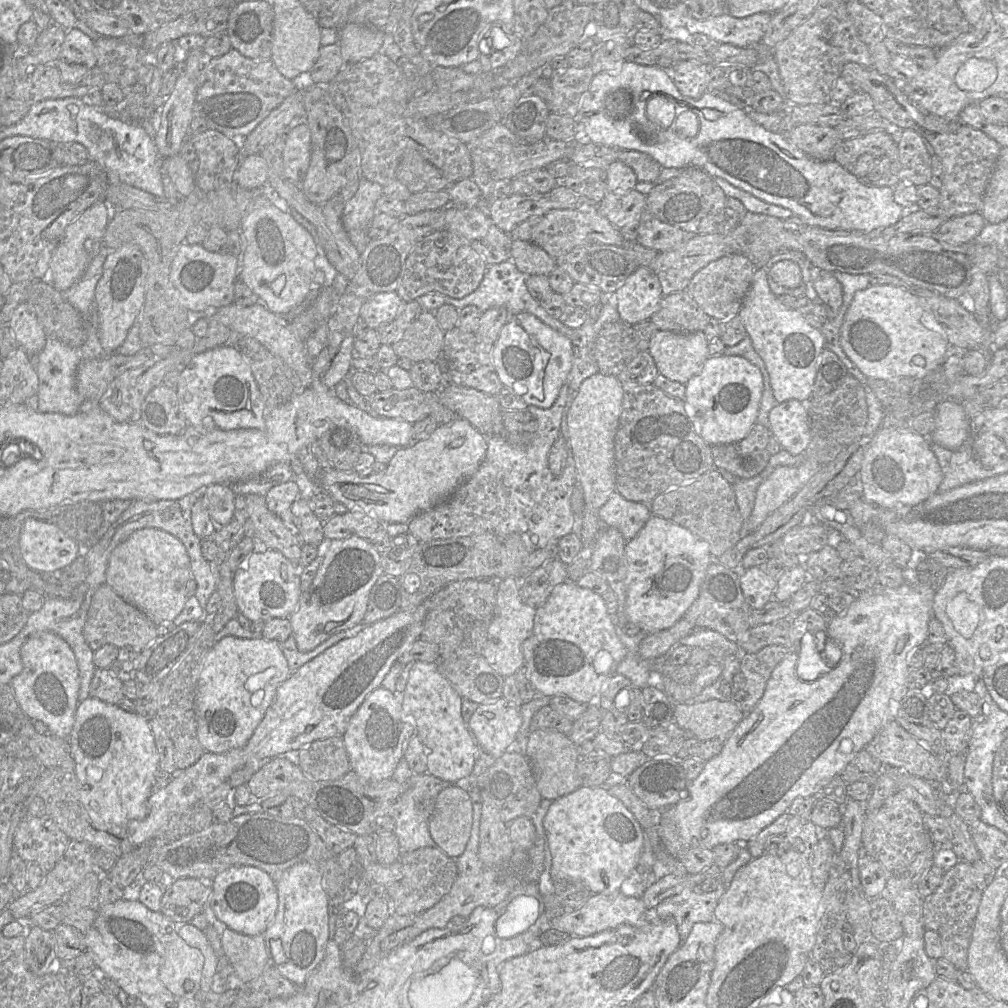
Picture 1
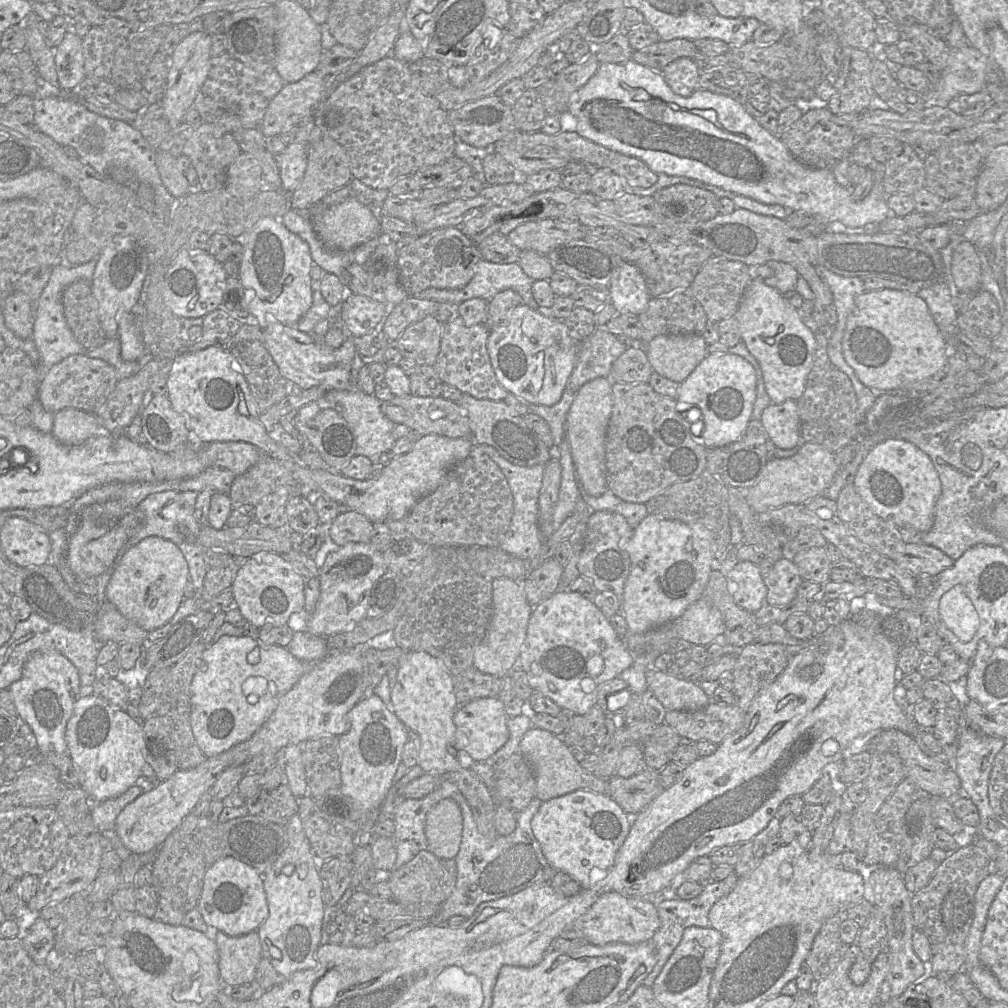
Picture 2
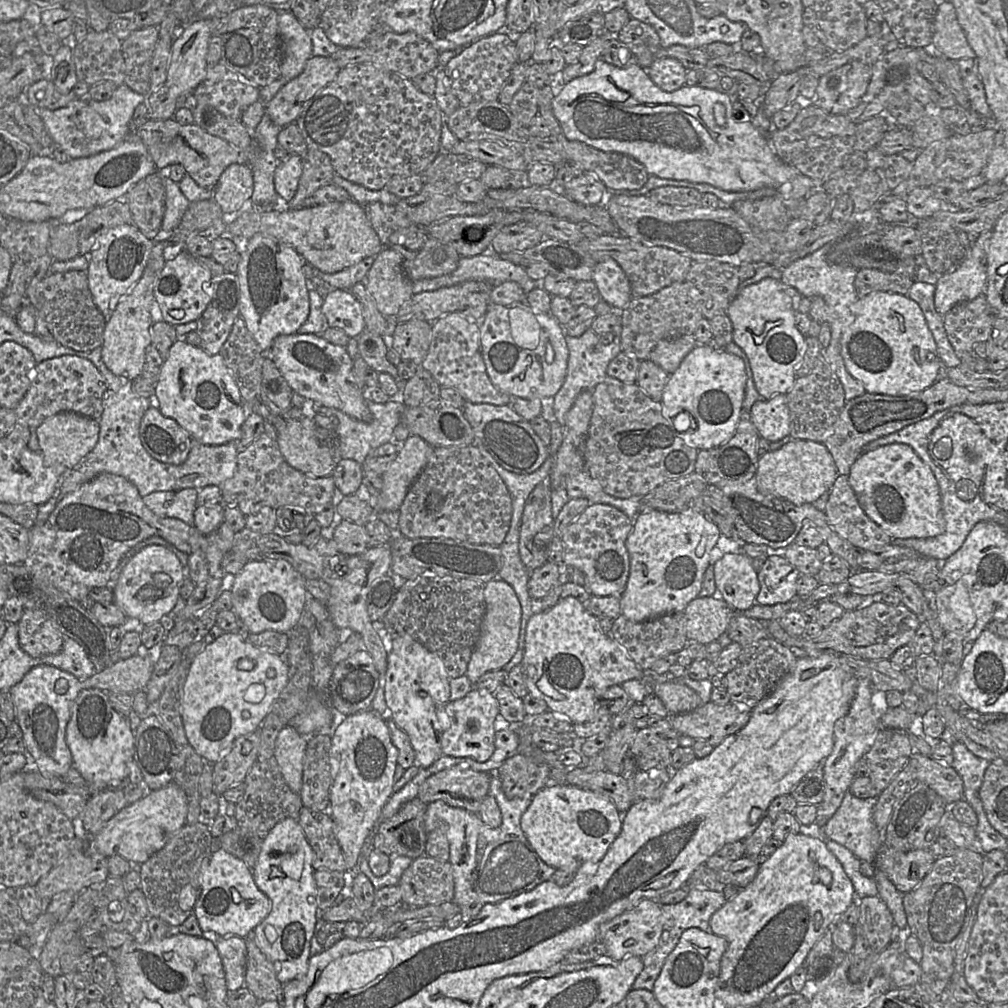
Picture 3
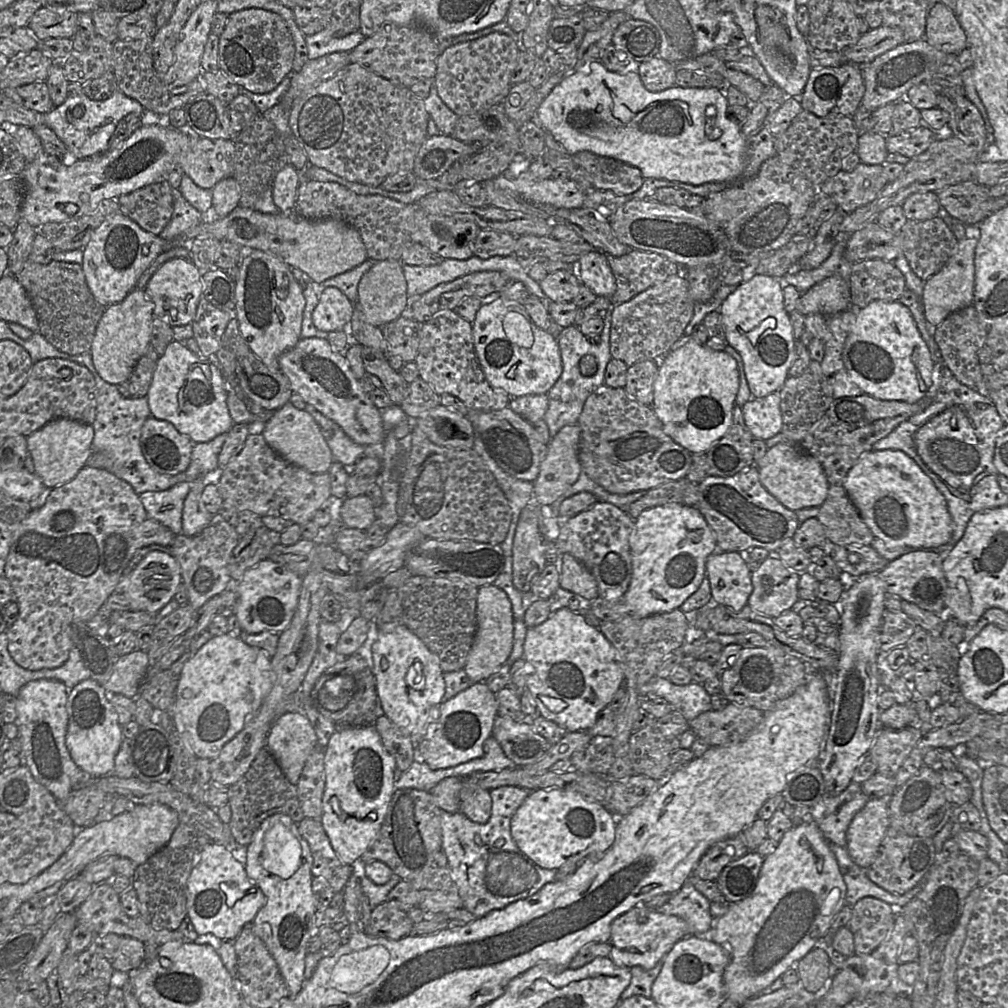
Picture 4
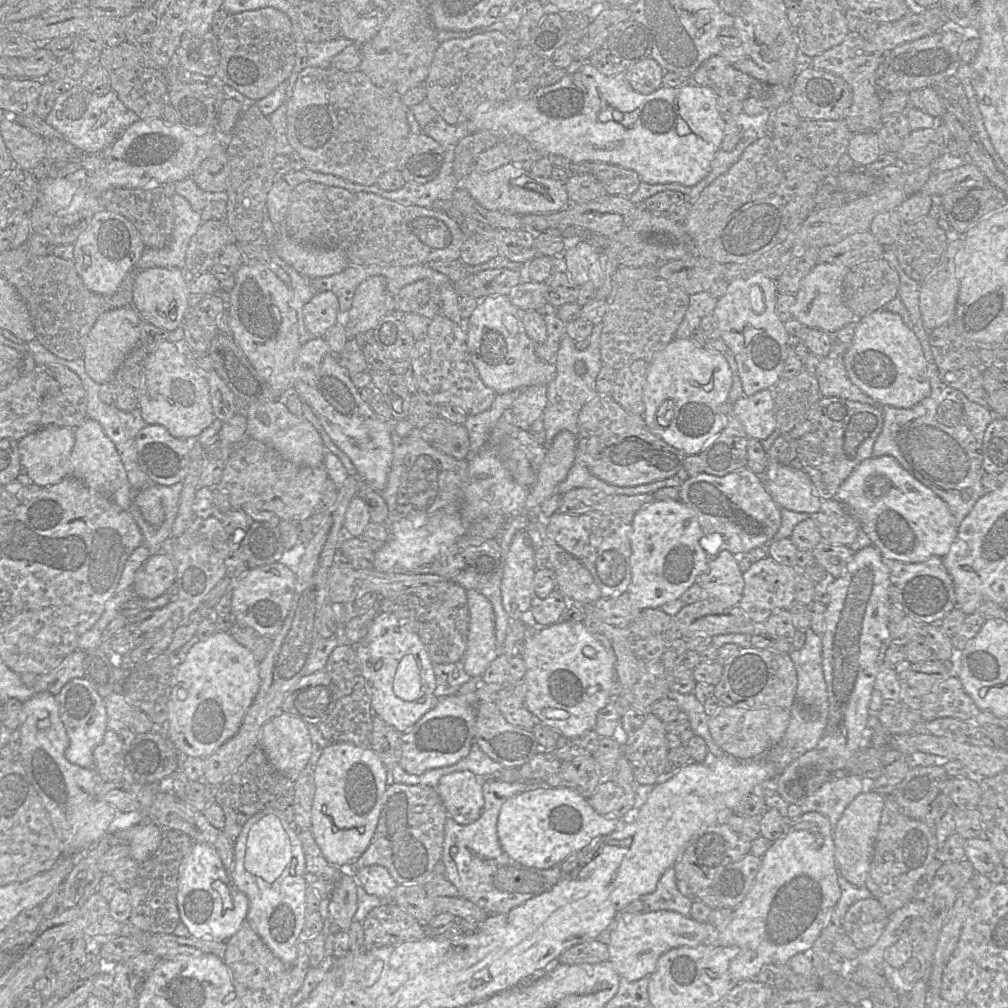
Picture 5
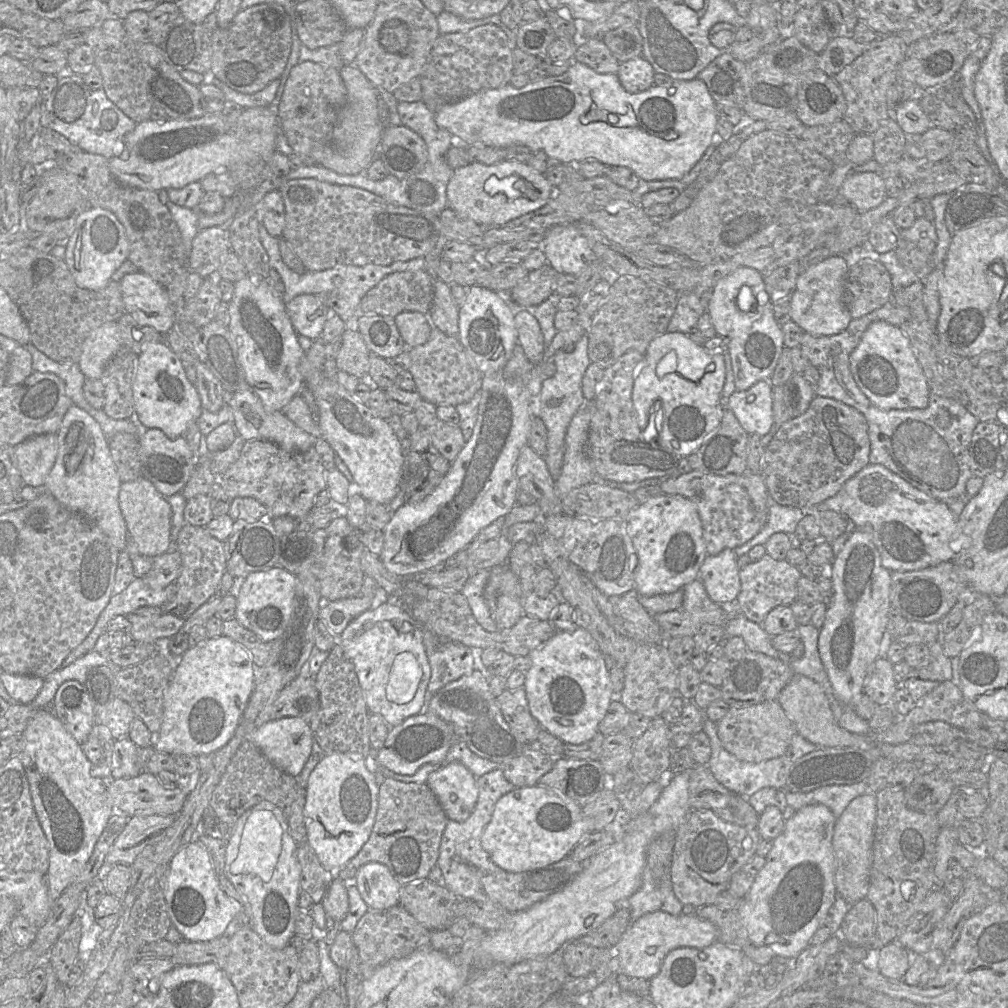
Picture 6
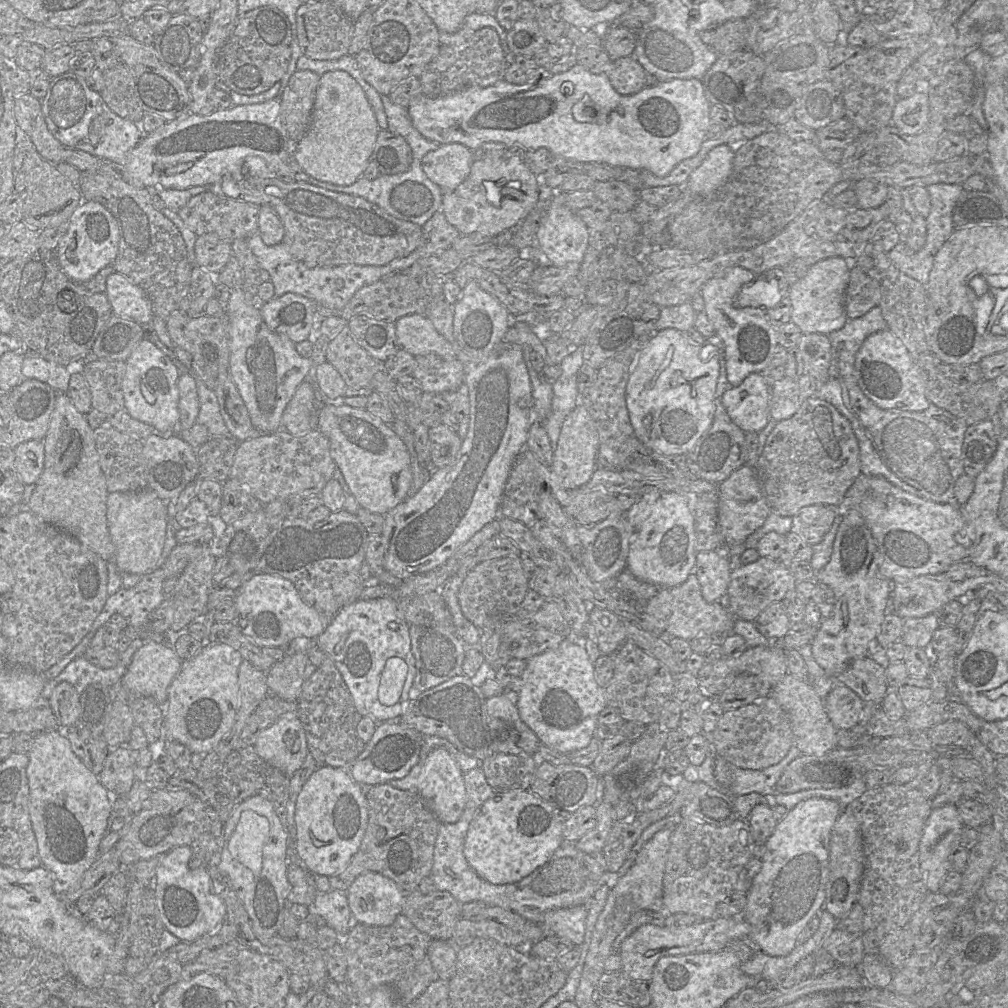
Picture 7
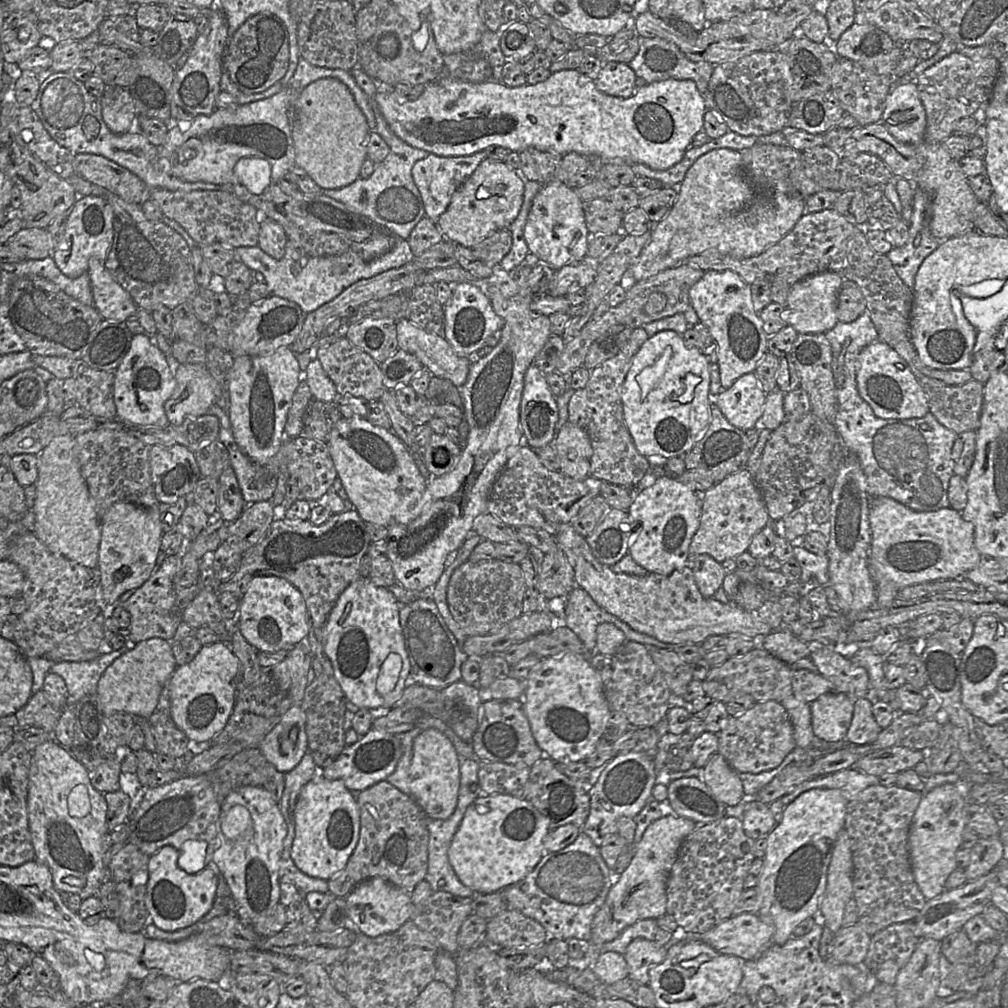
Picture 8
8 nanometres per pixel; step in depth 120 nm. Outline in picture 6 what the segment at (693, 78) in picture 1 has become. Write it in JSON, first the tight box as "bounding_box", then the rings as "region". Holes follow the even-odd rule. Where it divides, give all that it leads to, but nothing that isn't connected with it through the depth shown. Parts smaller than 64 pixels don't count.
{"bounding_box":[617,57,655,93],"region":[[[636,57],[620,63],[617,76],[629,93],[640,93],[654,85],[655,70],[643,57]]]}

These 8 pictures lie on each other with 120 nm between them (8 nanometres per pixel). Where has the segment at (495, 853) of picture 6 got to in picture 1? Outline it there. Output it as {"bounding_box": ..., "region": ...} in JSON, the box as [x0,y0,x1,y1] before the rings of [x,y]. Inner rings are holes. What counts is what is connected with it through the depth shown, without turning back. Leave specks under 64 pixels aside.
{"bounding_box":[543,786,644,895],"region":[[[580,786],[552,801],[543,819],[554,879],[579,880],[592,894],[613,895],[634,872],[644,847],[644,831],[634,815],[602,787]]]}

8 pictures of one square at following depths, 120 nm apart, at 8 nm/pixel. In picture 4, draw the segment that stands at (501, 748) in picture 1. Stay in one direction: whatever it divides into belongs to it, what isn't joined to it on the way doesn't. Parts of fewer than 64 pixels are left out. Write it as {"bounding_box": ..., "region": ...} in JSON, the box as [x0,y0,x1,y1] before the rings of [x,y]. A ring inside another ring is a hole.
{"bounding_box":[415,683,497,770],"region":[[[473,683],[466,690],[441,703],[438,719],[426,727],[424,736],[415,744],[417,757],[433,770],[454,767],[482,757],[484,741],[491,737],[497,715],[495,694],[485,683]]]}

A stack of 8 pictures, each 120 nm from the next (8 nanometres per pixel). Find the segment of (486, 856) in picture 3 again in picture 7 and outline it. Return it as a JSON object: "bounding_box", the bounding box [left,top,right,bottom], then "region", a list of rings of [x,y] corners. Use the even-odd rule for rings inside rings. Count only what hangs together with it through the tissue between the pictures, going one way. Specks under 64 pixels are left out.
{"bounding_box":[430,767,606,925],"region":[[[481,767],[473,768],[463,773],[467,801],[460,819],[455,823],[441,823],[434,846],[433,865],[430,878],[433,880],[435,890],[449,892],[459,903],[480,901],[487,906],[500,907],[510,910],[526,920],[541,925],[545,914],[554,909],[569,908],[584,905],[587,907],[589,900],[594,896],[601,885],[606,884],[606,870],[600,855],[591,855],[580,851],[575,844],[564,842],[554,851],[550,858],[530,875],[519,882],[495,885],[481,878],[468,864],[464,853],[464,843],[469,825],[484,802],[495,792],[486,781]]]}

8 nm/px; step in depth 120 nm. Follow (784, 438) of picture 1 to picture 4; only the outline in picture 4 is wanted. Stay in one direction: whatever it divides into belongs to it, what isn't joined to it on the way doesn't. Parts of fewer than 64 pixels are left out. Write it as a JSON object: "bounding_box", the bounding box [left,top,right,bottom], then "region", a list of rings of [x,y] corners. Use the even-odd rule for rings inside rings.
{"bounding_box":[741,391,781,441],"region":[[[779,391],[765,397],[751,398],[741,409],[744,422],[755,439],[765,441],[781,432]]]}

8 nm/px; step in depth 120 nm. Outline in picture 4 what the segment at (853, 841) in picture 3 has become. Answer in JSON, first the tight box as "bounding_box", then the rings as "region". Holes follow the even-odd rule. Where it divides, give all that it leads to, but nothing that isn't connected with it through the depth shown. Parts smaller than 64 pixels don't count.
{"bounding_box":[810,781,869,847],"region":[[[852,781],[837,796],[825,794],[810,808],[810,818],[818,825],[828,842],[846,847],[848,827],[869,800],[862,791],[861,783]]]}

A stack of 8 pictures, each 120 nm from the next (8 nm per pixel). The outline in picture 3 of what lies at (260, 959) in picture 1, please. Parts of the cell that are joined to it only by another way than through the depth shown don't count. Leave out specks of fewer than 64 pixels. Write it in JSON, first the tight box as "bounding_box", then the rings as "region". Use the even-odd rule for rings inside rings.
{"bounding_box":[216,936,247,991],"region":[[[220,936],[216,948],[222,959],[226,986],[229,991],[245,986],[247,947],[245,938]]]}

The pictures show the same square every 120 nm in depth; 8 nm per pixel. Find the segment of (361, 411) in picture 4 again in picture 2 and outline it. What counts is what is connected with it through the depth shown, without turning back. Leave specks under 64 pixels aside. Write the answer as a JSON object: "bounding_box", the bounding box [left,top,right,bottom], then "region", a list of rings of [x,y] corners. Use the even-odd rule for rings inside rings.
{"bounding_box":[262,322,355,390],"region":[[[273,322],[262,328],[262,341],[281,375],[302,390],[314,386],[329,390],[346,390],[351,388],[351,363],[355,354],[355,338],[348,336],[344,343],[336,349],[325,346],[311,334],[297,330],[294,326],[287,326]]]}

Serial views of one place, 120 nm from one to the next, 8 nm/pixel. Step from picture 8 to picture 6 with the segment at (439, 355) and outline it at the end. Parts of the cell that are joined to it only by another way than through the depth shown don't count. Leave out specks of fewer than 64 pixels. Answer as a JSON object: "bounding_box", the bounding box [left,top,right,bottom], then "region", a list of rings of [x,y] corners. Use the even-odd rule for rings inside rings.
{"bounding_box":[394,311,432,348],"region":[[[405,311],[394,317],[395,324],[407,348],[427,342],[432,324],[427,315],[415,311]]]}

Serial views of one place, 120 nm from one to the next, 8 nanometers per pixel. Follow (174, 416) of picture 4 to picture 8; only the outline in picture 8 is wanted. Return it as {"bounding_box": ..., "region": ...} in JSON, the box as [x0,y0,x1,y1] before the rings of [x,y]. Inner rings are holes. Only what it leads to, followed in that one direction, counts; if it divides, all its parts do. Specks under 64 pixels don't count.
{"bounding_box":[113,335,176,425],"region":[[[133,335],[126,355],[114,371],[113,398],[116,417],[136,425],[168,425],[164,404],[173,394],[175,387],[176,380],[164,354],[147,335]]]}

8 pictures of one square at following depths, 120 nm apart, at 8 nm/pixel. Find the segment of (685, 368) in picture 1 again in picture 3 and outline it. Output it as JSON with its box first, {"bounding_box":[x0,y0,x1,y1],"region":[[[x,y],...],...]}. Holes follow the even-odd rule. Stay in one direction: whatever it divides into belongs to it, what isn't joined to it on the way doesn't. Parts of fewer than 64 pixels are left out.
{"bounding_box":[648,335,696,375],"region":[[[694,335],[660,340],[650,352],[648,359],[670,375],[696,345]]]}

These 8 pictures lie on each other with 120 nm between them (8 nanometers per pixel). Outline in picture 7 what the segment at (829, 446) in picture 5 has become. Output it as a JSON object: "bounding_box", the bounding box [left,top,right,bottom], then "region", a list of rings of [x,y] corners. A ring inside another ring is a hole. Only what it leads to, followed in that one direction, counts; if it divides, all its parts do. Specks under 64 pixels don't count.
{"bounding_box":[754,396,862,517],"region":[[[811,396],[802,402],[794,415],[775,423],[754,470],[773,513],[794,517],[802,508],[811,505],[838,507],[845,500],[850,487],[862,474],[858,440],[850,421],[843,414],[826,400]]]}

